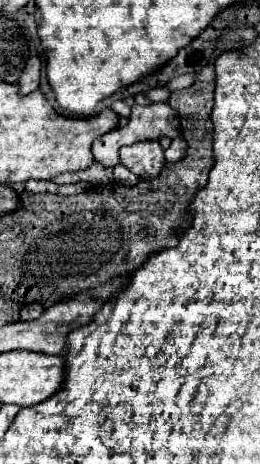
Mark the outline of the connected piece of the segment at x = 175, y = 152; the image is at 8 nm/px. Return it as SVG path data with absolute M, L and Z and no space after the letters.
M178 137L178 139L174 139L172 145L166 149L166 161L176 163L176 161L180 161L184 155L186 155L186 141L184 141L182 137Z

